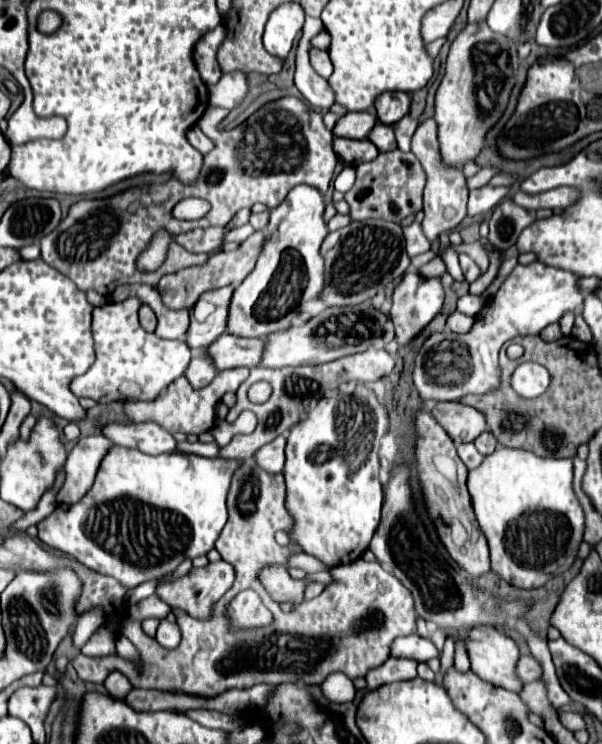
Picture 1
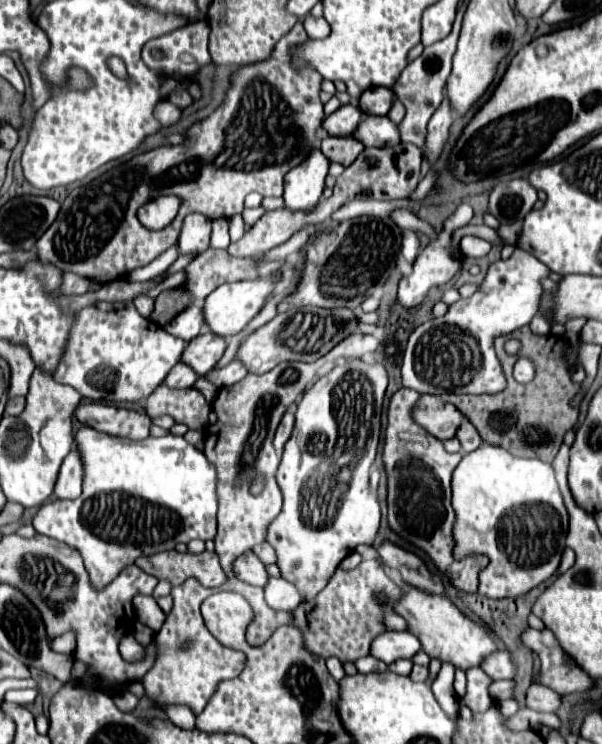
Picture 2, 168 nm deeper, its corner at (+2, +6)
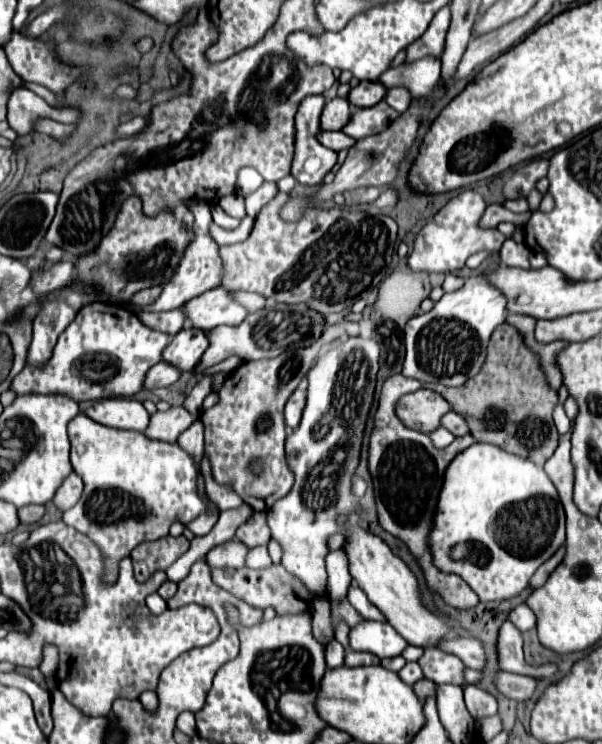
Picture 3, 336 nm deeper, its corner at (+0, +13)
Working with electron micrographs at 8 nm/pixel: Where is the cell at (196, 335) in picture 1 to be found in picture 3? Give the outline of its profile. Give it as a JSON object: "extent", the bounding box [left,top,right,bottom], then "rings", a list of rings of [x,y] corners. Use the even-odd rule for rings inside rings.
{"extent":[138,308,188,336],"rings":[[[182,308],[180,310],[170,310],[170,312],[144,312],[144,314],[138,314],[138,318],[146,326],[156,328],[160,332],[166,332],[170,336],[176,336],[184,328],[184,322],[188,320],[188,316]]]}

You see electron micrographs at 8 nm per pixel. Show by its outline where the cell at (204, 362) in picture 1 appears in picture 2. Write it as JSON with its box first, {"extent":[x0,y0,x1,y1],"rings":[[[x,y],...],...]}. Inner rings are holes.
{"extent":[162,363,198,389],"rings":[[[176,363],[170,369],[170,373],[164,377],[162,383],[166,383],[166,387],[170,387],[170,389],[188,389],[194,385],[196,379],[198,379],[198,375],[190,367],[186,367],[184,363]]]}

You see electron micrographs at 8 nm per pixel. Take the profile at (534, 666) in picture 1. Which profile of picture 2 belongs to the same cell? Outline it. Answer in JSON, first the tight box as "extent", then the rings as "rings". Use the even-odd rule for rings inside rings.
{"extent":[480,649,514,679],"rings":[[[496,649],[490,653],[484,663],[480,663],[480,669],[490,677],[490,679],[512,679],[514,677],[514,665],[510,661],[508,651]]]}

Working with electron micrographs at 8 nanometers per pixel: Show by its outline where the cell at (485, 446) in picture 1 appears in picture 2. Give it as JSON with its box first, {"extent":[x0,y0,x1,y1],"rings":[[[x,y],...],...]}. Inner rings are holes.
{"extent":[456,419,484,453],"rings":[[[464,419],[462,425],[458,427],[458,431],[456,431],[456,439],[462,443],[462,449],[464,449],[466,453],[478,449],[478,447],[484,443],[484,441],[480,439],[478,431],[472,427],[472,423],[468,423],[468,419]]]}

